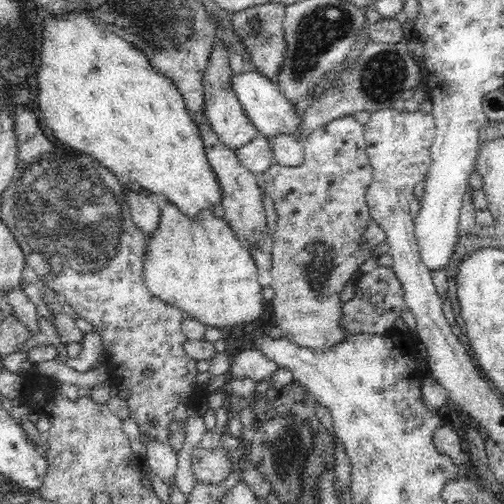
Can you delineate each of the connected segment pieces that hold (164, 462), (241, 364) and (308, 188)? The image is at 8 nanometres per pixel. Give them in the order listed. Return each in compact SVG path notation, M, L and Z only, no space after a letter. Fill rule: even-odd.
M141 432L141 435L144 438L144 444L146 444L147 465L152 468L158 478L162 479L166 486L170 487L170 484L176 478L177 460L175 450L170 443L153 440L151 436L147 436L143 432Z
M253 346L240 350L234 355L229 370L230 378L250 379L258 384L272 377L279 370L278 363L272 362L266 355Z
M353 116L337 118L320 129L315 128L303 144L304 158L299 165L282 166L274 162L266 172L259 174L258 181L264 196L273 200L277 214L272 238L271 287L275 291L272 320L276 320L290 342L318 353L334 348L348 336L341 322L340 292L371 254L363 242L363 230L370 218L365 194L372 182L373 170L366 154L363 125Z

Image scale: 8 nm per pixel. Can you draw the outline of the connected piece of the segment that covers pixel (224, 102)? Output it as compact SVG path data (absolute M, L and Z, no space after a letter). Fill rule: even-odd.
M216 37L214 39L214 48L210 51L203 76L204 109L208 118L207 124L210 124L219 139L228 148L236 151L240 146L252 142L254 138L261 136L261 134L252 124L245 110L242 109L241 102L238 101L237 94L234 92L234 71L230 69L230 59L228 59L228 51L226 51L227 46L223 44L222 38Z

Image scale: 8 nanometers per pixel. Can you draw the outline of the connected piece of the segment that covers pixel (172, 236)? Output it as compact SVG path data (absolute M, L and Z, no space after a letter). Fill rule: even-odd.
M124 186L124 190L126 190L126 202L130 209L134 224L142 234L146 235L148 238L147 254L146 257L143 258L143 262L145 262L144 278L146 287L148 287L148 290L155 298L166 303L166 305L176 307L176 309L182 311L186 316L196 319L196 321L201 322L203 325L213 326L214 328L236 328L236 326L246 326L246 324L250 324L250 322L256 322L256 320L264 314L263 288L258 284L258 268L255 264L253 254L248 248L241 246L239 239L233 234L233 229L228 222L216 217L210 210L202 210L202 213L198 214L197 218L186 217L185 214L179 212L171 202L168 202L168 204L160 204L149 196L143 196L142 194L130 190L127 186Z

